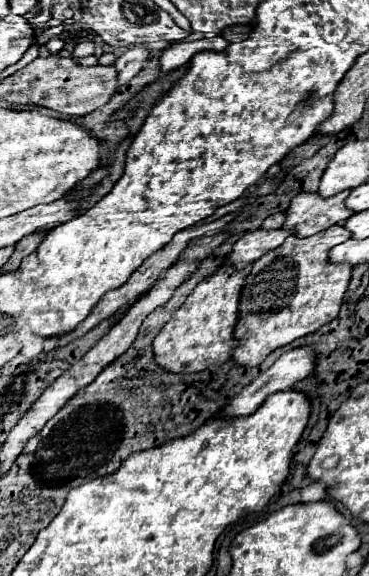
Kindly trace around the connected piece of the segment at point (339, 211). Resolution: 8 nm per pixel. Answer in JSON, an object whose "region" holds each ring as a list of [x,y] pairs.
{"region":[[[303,191],[291,199],[283,227],[293,229],[297,237],[321,233],[337,221],[345,221],[353,215],[353,211],[345,205],[347,195],[349,191],[337,193],[335,197],[321,197],[319,193]]]}

